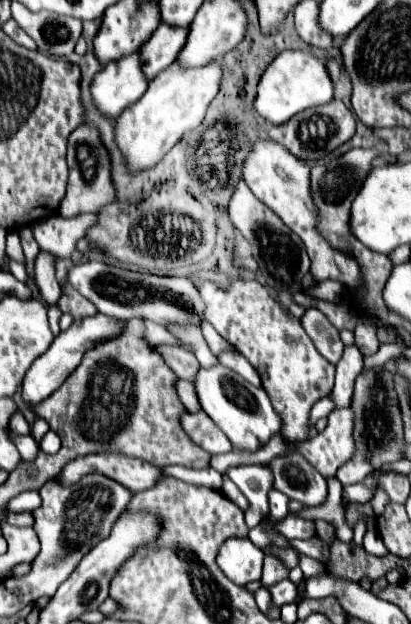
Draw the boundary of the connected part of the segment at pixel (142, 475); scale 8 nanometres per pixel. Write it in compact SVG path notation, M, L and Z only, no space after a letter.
M88 455L70 461L56 479L60 485L70 487L90 473L102 473L134 493L152 487L152 483L156 483L162 477L158 467L140 459L128 459L122 455Z

